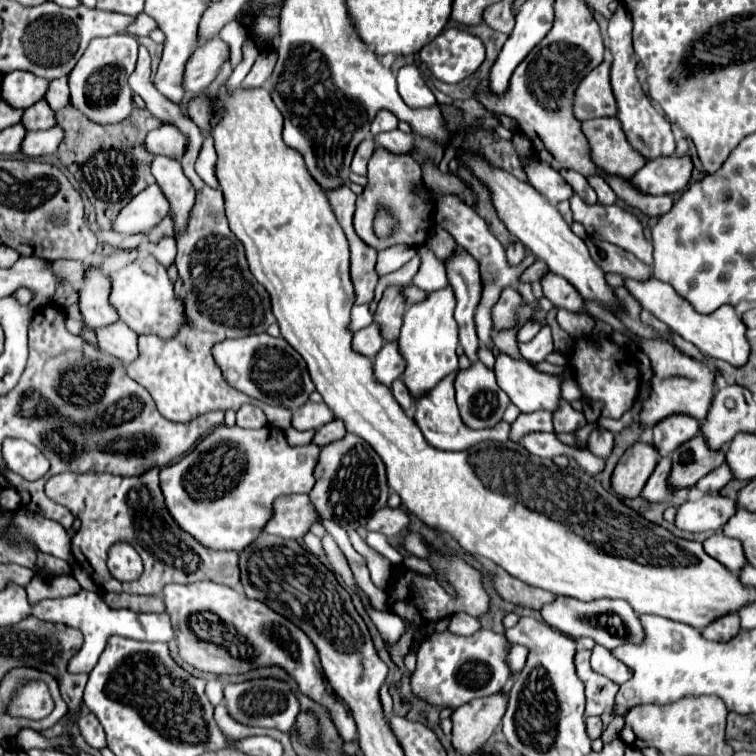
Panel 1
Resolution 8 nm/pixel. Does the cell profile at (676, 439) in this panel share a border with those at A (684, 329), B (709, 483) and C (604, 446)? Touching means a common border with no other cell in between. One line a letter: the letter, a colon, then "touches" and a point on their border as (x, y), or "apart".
A: apart
B: apart
C: apart

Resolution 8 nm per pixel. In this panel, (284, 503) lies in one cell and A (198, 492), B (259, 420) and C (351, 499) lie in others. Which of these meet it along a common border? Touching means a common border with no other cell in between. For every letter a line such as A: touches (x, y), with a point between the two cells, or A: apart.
A: touches (274, 506)
B: apart
C: touches (315, 506)

